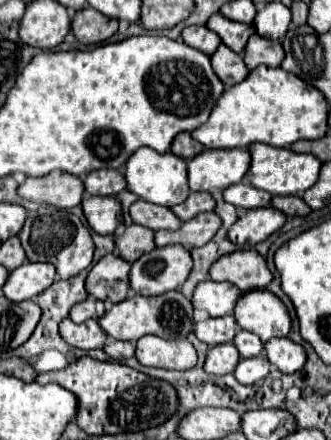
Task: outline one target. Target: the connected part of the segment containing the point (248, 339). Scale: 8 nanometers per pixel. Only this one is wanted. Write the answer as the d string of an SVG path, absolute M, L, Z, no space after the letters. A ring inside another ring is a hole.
M238 332L236 338L234 338L234 344L240 352L242 358L254 358L254 356L260 356L262 350L264 350L264 344L258 336L254 336L252 332Z

